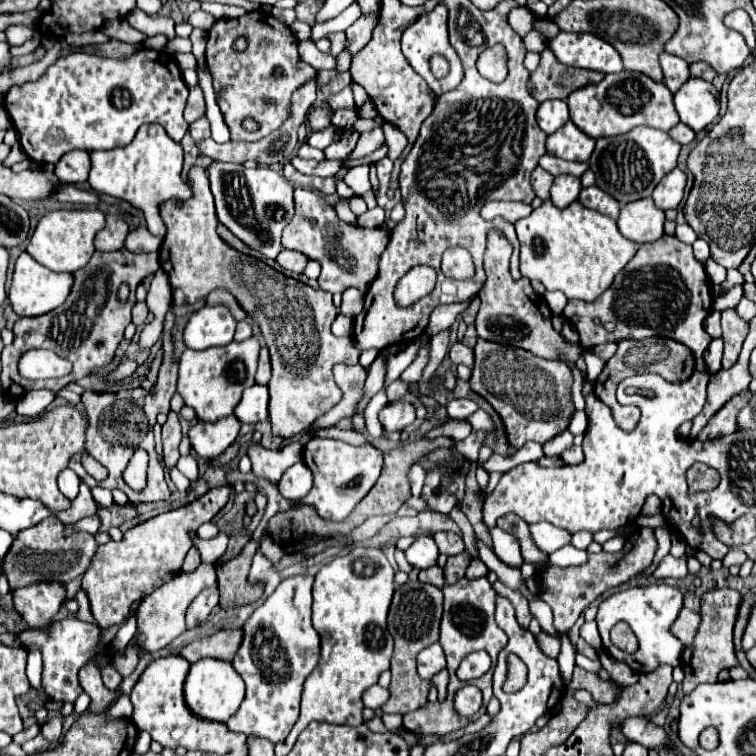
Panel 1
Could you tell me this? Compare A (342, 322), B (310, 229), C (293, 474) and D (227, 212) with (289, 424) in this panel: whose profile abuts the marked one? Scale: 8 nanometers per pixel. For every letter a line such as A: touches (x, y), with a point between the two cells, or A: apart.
A: touches (333, 332)
B: touches (326, 291)
C: apart
D: touches (212, 195)

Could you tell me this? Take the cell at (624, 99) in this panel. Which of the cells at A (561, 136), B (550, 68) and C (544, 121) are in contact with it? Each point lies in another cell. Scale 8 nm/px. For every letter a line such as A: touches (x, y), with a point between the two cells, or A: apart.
A: touches (581, 130)
B: touches (585, 86)
C: touches (568, 110)

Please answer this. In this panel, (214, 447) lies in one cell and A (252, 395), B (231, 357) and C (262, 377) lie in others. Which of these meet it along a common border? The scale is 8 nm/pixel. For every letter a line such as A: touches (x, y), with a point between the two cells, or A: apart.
A: touches (237, 418)
B: touches (217, 420)
C: apart

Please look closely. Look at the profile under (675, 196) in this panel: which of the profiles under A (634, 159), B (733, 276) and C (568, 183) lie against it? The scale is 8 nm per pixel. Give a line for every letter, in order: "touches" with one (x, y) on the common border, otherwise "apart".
A: touches (661, 179)
B: apart
C: apart

